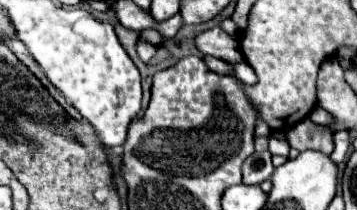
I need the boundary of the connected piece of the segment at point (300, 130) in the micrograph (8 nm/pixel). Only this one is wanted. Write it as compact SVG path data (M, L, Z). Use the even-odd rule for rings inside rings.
M310 119L300 121L296 127L288 131L288 143L290 147L298 151L316 149L330 155L334 150L333 133L328 127L316 125Z

